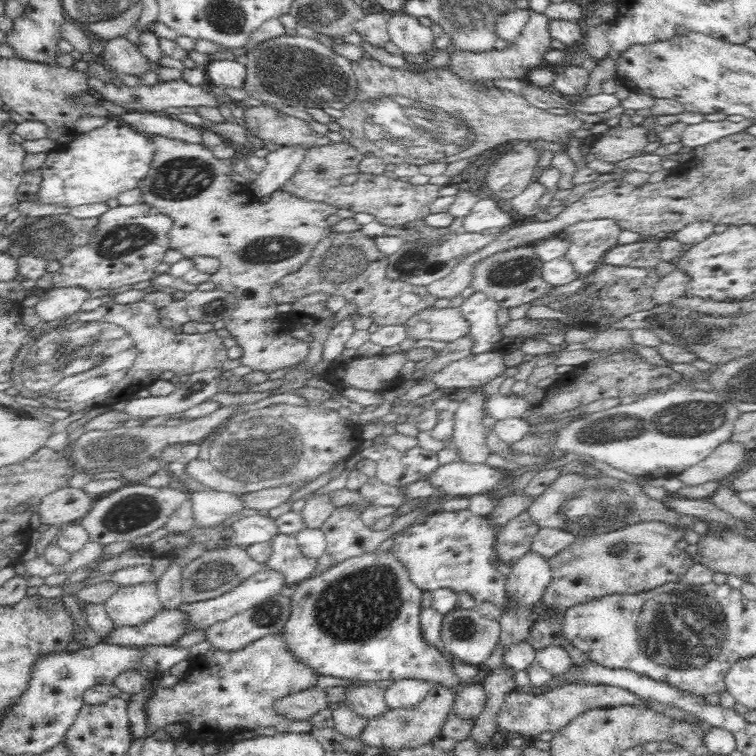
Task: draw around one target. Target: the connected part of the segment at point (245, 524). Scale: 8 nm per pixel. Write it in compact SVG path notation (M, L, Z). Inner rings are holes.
M263 512L242 517L231 526L234 531L231 535L231 544L239 547L266 542L278 535L278 526Z

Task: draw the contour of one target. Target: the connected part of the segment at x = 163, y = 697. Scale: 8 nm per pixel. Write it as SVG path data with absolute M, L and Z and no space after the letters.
M279 633L266 635L246 644L244 648L236 652L224 652L212 647L205 655L198 655L189 663L189 668L182 679L170 688L157 687L149 695L147 736L161 730L163 726L175 723L186 724L188 730L198 731L198 726L204 724L206 728L214 728L220 732L243 728L244 730L256 731L257 729L274 727L278 733L310 733L315 726L314 720L292 721L288 720L274 711L274 702L279 698L308 690L316 686L319 674L314 669L296 661L294 655L286 643L282 643L282 635Z

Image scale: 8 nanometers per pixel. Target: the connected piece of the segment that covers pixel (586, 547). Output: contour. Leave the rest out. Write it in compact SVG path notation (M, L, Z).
M643 521L605 534L578 536L571 545L567 545L566 548L562 549L562 552L558 552L557 555L548 560L552 569L552 578L540 600L542 618L537 623L532 624L526 640L527 643L531 644L534 650L540 650L550 645L561 646L571 658L572 665L580 666L592 663L588 656L574 648L572 643L564 638L561 621L563 618L561 616L565 614L565 610L576 605L600 600L608 595L646 592L669 582L684 581L686 572L694 563L693 557L686 554L684 549L676 548L676 542L684 537L684 528L670 526L664 521Z

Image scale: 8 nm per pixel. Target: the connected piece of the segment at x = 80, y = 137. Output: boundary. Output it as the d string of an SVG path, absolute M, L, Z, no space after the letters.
M109 120L102 127L76 134L69 143L58 146L48 152L41 166L42 181L39 186L37 200L42 204L66 206L74 208L82 204L106 203L110 198L116 198L121 192L132 190L146 176L154 158L154 141L145 133L138 132L128 123L121 120Z

